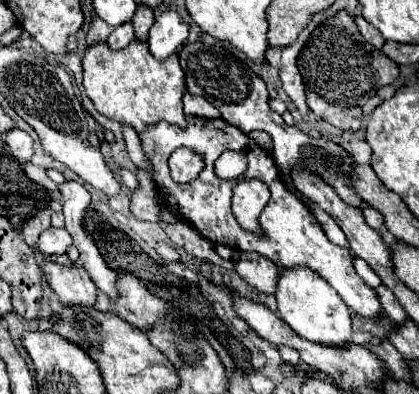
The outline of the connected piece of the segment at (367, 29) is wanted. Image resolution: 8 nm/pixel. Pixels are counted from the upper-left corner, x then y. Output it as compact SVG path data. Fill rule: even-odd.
M356 16L354 20L356 20L356 26L358 26L360 34L362 34L374 48L382 48L382 46L384 46L384 38L382 38L382 34L380 34L372 24L368 24L362 16Z

